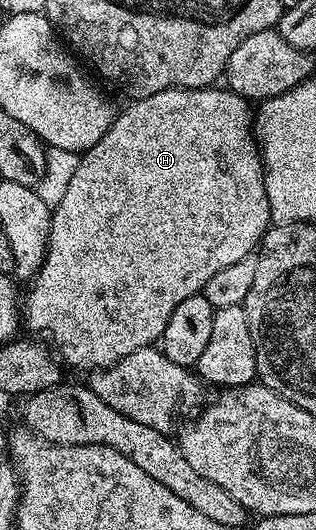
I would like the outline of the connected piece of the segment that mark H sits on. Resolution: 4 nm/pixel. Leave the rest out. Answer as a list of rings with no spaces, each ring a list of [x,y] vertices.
[[[211,85],[164,89],[160,93],[152,93],[152,97],[135,99],[129,106],[123,115],[121,112],[115,118],[102,140],[79,158],[76,173],[72,173],[72,181],[68,181],[68,189],[64,189],[60,205],[53,208],[46,258],[32,280],[34,292],[24,299],[25,326],[27,323],[34,331],[47,331],[54,338],[53,346],[61,362],[67,368],[79,367],[83,373],[111,367],[113,363],[119,363],[124,357],[136,353],[136,349],[157,344],[168,325],[168,317],[172,317],[172,309],[176,309],[180,301],[188,301],[188,297],[205,292],[209,279],[220,273],[220,269],[251,254],[272,226],[264,185],[266,173],[262,170],[262,153],[258,149],[258,140],[254,137],[252,107],[247,100],[225,86]]]

